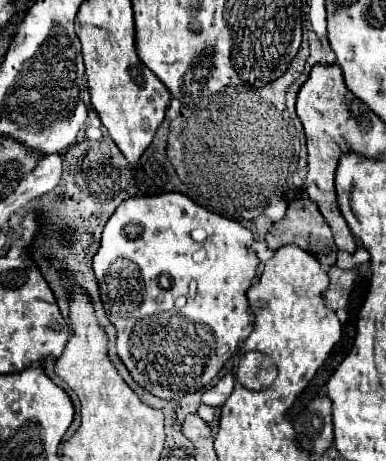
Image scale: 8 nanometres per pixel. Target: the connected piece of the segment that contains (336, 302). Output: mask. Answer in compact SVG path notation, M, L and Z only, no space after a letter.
M330 266L328 276L330 276L330 286L324 292L324 302L330 310L336 312L348 306L352 284L356 280L356 270L340 270L338 266Z

